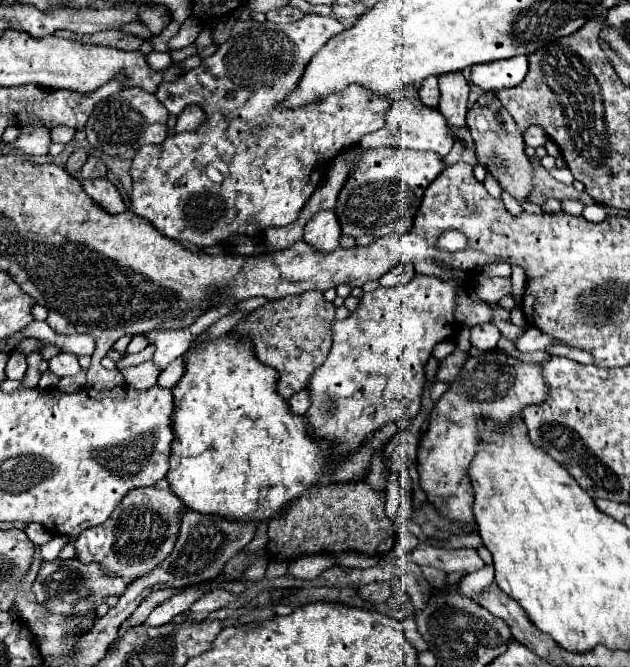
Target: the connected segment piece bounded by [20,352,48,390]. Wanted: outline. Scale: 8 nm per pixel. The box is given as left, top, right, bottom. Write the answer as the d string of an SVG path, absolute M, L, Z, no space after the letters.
M32 352L28 356L28 370L26 370L26 376L22 380L22 386L20 390L26 390L26 388L36 388L38 386L38 380L42 376L42 372L48 370L48 362L42 358L40 352Z

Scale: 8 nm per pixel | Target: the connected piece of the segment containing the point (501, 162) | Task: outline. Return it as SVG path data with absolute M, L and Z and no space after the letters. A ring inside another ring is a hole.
M492 92L482 94L476 104L466 112L466 126L472 134L472 140L476 144L476 156L482 166L486 166L492 176L500 182L502 190L512 194L518 202L528 200L532 194L532 166L528 162L528 156L524 152L524 136L516 128L516 122L504 108L500 108L500 102Z

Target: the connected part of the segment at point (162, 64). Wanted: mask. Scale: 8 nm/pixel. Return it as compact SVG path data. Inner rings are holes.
M152 52L152 54L148 54L148 62L152 64L152 68L168 68L168 64L172 60L170 60L168 52Z

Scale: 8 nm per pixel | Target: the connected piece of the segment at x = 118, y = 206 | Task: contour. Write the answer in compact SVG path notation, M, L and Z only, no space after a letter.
M96 178L96 180L86 180L82 182L86 194L108 214L122 214L126 212L126 204L118 188L106 180L106 178Z

